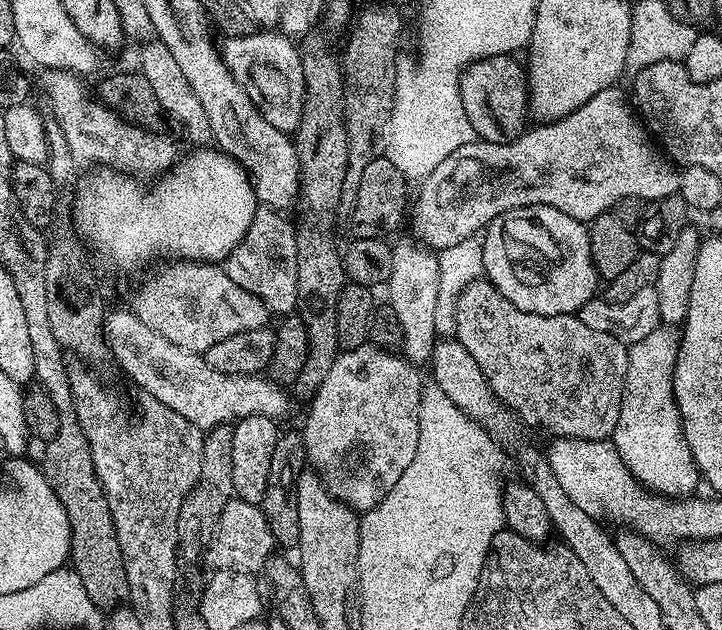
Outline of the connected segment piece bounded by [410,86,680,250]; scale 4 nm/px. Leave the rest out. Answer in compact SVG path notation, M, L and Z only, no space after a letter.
M613 86L594 94L590 102L578 106L578 110L561 120L540 122L532 126L536 128L529 127L524 135L508 144L473 138L466 146L458 146L458 150L442 158L442 163L434 166L432 173L425 176L419 185L420 194L417 198L415 195L414 211L410 216L415 222L415 239L425 248L439 250L473 239L487 229L495 216L503 216L515 208L545 204L570 214L570 218L575 220L591 222L603 212L612 210L619 199L627 196L651 202L663 196L677 195L680 172L675 167L668 168L667 159L660 160L661 149L654 143L626 96L624 101L618 88Z

